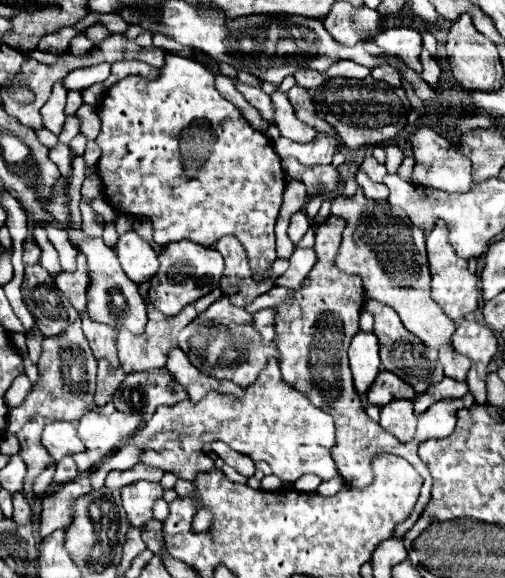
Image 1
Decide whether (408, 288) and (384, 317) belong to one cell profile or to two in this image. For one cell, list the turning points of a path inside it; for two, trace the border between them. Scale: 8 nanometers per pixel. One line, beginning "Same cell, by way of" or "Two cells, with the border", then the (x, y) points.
Two cells, with the border (370, 300), (377, 300), (381, 304), (390, 306), (397, 312), (403, 326), (421, 340), (426, 348), (430, 348)

